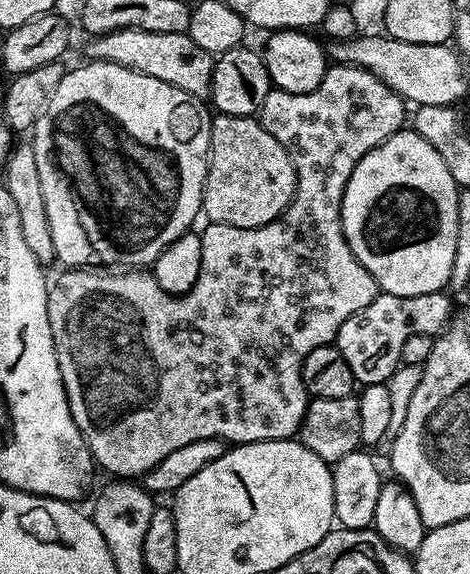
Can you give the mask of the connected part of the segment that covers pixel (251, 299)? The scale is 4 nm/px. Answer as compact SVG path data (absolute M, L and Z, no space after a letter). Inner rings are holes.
M332 64L319 86L308 93L290 93L272 87L269 95L265 95L265 103L257 117L263 122L265 131L269 131L269 135L273 135L273 139L277 139L277 143L287 149L295 168L295 198L287 204L287 210L277 220L256 229L208 224L208 229L202 230L201 233L203 266L197 275L197 283L193 283L193 287L180 297L166 293L151 271L96 271L91 267L71 267L63 271L56 281L54 278L50 282L47 290L47 310L61 379L73 419L98 468L100 465L105 472L112 473L110 476L115 479L139 479L154 465L161 463L165 455L170 455L189 443L197 443L197 439L219 437L235 445L248 445L258 441L285 441L298 434L309 400L303 382L305 355L309 355L309 351L317 347L332 344L341 323L345 323L349 315L361 311L361 307L369 307L369 303L373 303L373 299L381 292L373 275L369 275L369 271L365 271L365 267L353 255L343 234L343 196L349 175L353 175L353 167L357 167L359 160L382 141L404 128L409 117L406 108L408 109L408 106L403 98L398 97L381 79L377 79L377 75L356 65Z

